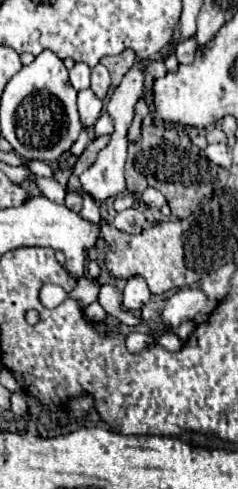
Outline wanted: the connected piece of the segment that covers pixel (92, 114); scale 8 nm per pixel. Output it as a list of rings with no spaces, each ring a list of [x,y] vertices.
[[[88,87],[84,91],[78,91],[78,113],[82,119],[82,125],[92,127],[102,111],[102,99],[96,99],[96,93]]]

